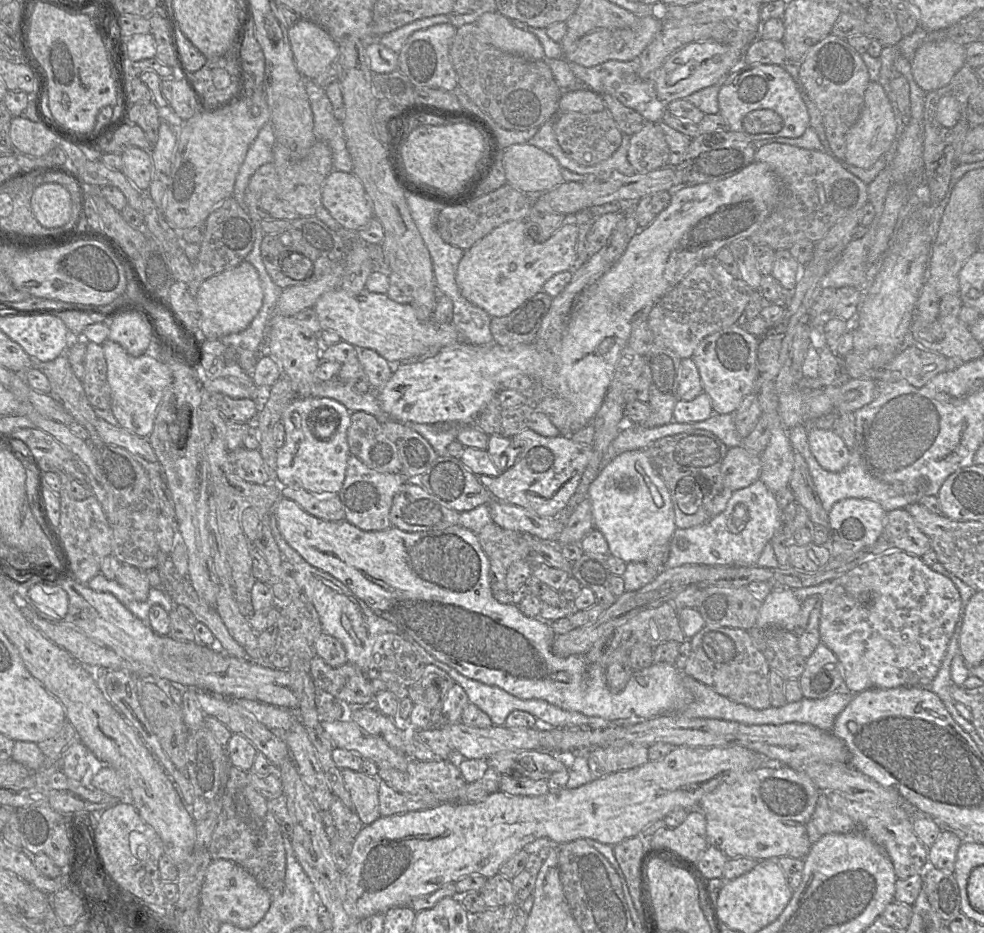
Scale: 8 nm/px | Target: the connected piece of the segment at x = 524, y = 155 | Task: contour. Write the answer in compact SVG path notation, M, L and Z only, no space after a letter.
M529 143L503 149L506 180L522 192L546 192L563 182L557 159Z

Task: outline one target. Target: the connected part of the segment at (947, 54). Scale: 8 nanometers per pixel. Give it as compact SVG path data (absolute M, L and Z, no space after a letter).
M946 39L925 42L910 61L914 81L925 92L940 89L965 66L965 46Z

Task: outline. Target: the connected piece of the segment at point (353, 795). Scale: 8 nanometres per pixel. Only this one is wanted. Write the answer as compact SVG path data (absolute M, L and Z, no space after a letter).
M341 769L344 785L350 794L352 809L359 816L364 825L377 820L379 810L379 781L375 776L368 776L361 771Z

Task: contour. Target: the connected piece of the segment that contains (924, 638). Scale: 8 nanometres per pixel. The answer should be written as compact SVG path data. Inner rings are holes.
M892 550L872 558L851 569L830 583L830 589L821 595L821 614L819 619L820 641L839 659L844 676L844 684L851 693L857 694L868 689L891 689L897 687L928 687L936 676L949 641L953 635L961 608L961 596L954 583L947 577L933 571L920 557L903 550Z

